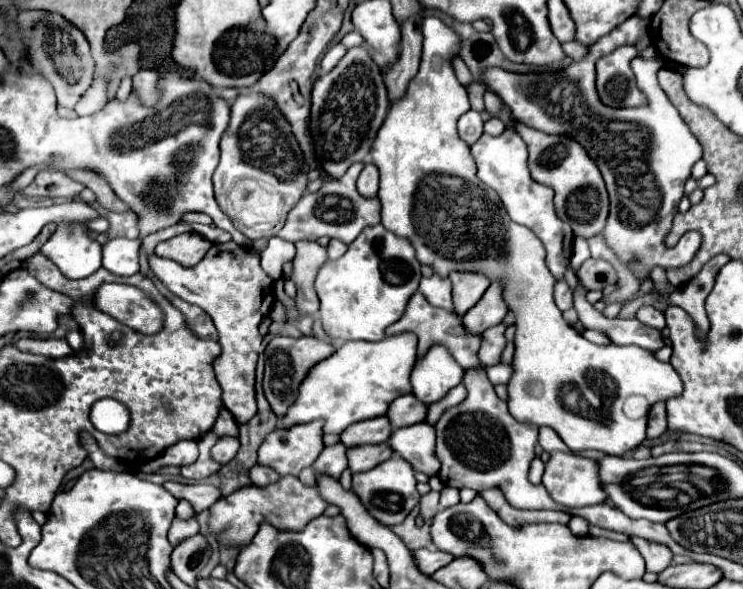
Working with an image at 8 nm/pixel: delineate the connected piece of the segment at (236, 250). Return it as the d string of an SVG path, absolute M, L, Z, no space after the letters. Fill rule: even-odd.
M226 243L212 245L206 257L196 267L190 269L158 255L150 255L148 263L154 275L176 297L188 303L196 303L212 317L218 329L218 343L222 347L222 353L212 363L216 379L222 389L222 403L234 415L236 423L244 425L244 421L250 421L256 413L254 371L262 349L262 335L258 333L258 325L272 307L272 295L268 295L272 281L262 271L260 257L256 253L248 253L246 249L234 243Z

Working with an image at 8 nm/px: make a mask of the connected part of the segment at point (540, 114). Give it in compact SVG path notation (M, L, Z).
M630 17L624 21L624 25L618 25L612 33L600 37L592 47L588 47L588 53L580 61L572 61L568 67L558 69L558 71L540 71L540 73L512 73L504 71L500 67L486 67L482 69L482 85L496 93L514 113L514 117L532 129L538 129L548 135L568 135L574 141L580 141L580 145L586 149L586 153L594 159L596 165L604 177L608 195L610 195L610 215L604 227L604 241L606 245L618 255L618 259L624 263L624 267L638 279L642 281L644 277L650 275L654 267L662 267L664 271L668 269L678 269L690 263L699 250L702 237L699 232L686 232L676 246L669 248L664 245L666 233L672 229L672 219L678 211L678 203L684 197L684 181L690 177L692 165L702 157L702 147L696 141L696 137L690 133L688 125L676 111L676 107L670 103L666 93L660 89L656 73L658 69L664 67L662 57L654 59L632 59L632 71L638 81L638 89L648 97L646 105L640 107L624 107L624 109L614 109L608 107L600 101L598 91L596 91L596 73L594 73L594 63L608 55L612 49L620 45L634 45L638 37L648 33L648 19L640 17Z

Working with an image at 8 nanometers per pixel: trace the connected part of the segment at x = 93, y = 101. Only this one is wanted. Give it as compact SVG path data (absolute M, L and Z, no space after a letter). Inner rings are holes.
M96 79L90 89L82 95L82 99L76 103L74 111L76 115L90 115L92 111L96 113L98 109L102 109L108 103L106 97L106 81L104 79Z

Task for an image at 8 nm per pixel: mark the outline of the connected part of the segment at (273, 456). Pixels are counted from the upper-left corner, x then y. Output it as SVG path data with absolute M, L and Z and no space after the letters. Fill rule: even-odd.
M312 421L294 425L288 431L272 431L258 449L258 465L272 467L282 477L298 477L300 471L310 467L324 449L322 425L322 421Z

